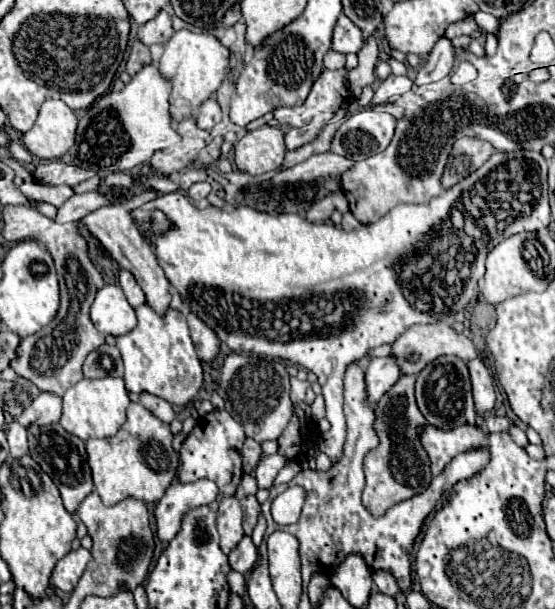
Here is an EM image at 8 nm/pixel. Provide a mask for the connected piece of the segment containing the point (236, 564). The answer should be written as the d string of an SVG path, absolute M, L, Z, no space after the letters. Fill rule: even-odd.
M244 536L240 540L240 544L228 554L228 560L230 560L232 570L236 570L240 574L246 574L246 572L250 572L254 568L256 556L258 556L258 552L256 552L256 548L252 544L252 538Z

